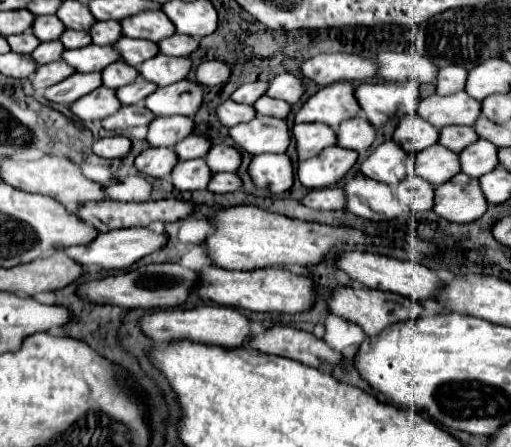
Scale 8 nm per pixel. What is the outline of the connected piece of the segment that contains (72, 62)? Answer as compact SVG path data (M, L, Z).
M83 46L77 50L65 50L61 58L77 72L101 72L111 62L119 60L119 54L111 46Z

